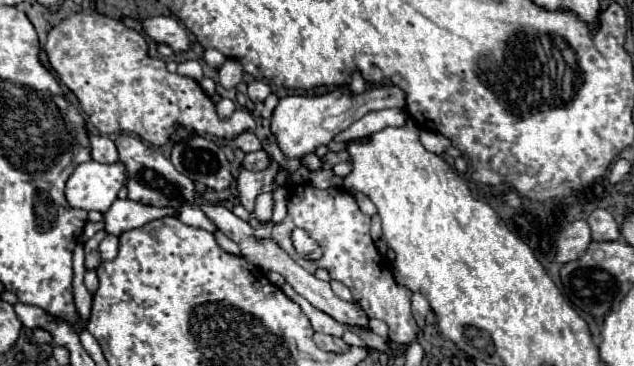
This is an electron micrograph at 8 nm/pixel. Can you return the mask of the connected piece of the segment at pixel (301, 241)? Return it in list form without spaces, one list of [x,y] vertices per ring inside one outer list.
[[[295,229],[295,231],[291,233],[291,241],[293,241],[297,252],[303,255],[303,257],[317,259],[317,257],[321,256],[319,246],[315,241],[311,241],[311,237],[309,237],[305,231]]]

